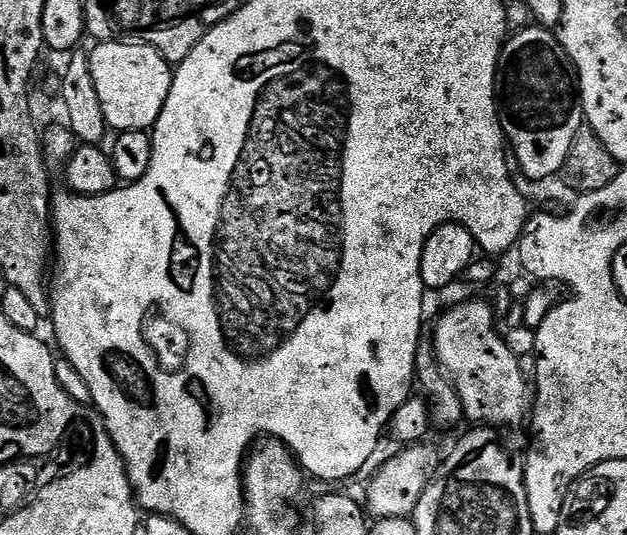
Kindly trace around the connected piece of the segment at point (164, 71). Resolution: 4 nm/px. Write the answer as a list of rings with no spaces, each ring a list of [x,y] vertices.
[[[101,41],[94,51],[88,52],[91,65],[91,81],[95,81],[95,89],[99,93],[99,102],[103,104],[103,117],[114,132],[149,131],[157,123],[159,113],[163,113],[163,105],[171,93],[174,68],[160,53],[147,43],[136,41]]]

